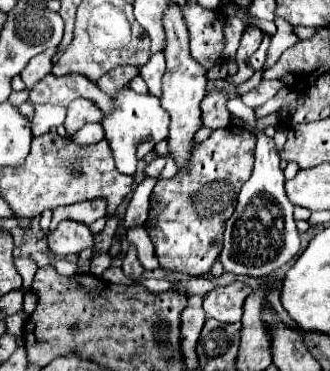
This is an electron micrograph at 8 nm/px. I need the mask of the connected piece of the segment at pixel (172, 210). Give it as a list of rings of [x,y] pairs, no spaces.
[[[245,128],[213,130],[207,140],[193,148],[187,168],[179,170],[171,180],[157,180],[153,192],[159,204],[151,216],[157,228],[149,230],[149,236],[163,268],[189,276],[201,276],[211,270],[221,252],[225,222],[233,214],[237,192],[253,170],[253,148],[255,136]]]

